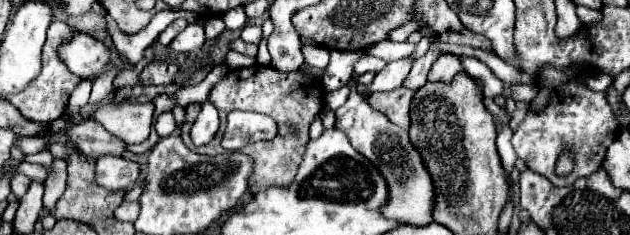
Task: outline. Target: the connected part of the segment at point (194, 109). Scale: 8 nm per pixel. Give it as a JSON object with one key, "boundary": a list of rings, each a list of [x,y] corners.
{"boundary":[[[194,102],[194,104],[186,106],[186,120],[184,120],[184,124],[182,124],[182,140],[184,140],[184,142],[190,140],[190,128],[192,128],[194,120],[196,120],[198,112],[200,112],[200,104]]]}

